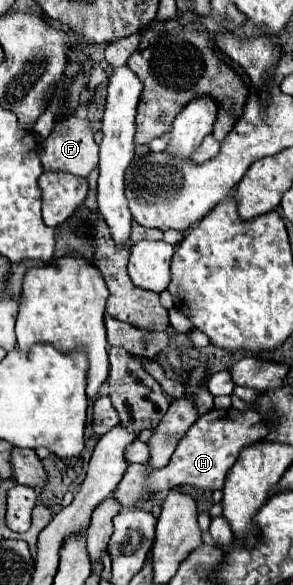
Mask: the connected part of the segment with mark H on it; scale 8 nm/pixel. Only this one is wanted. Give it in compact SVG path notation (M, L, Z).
M233 408L227 410L211 410L197 418L197 422L185 432L185 436L177 442L175 452L167 466L163 468L149 468L143 464L131 464L125 472L123 482L113 490L115 502L127 510L133 508L139 498L155 496L157 492L167 492L175 486L193 486L199 490L221 490L225 484L225 478L233 464L237 462L239 452L261 440L269 432L267 420L259 420L259 414L253 412L237 412Z

